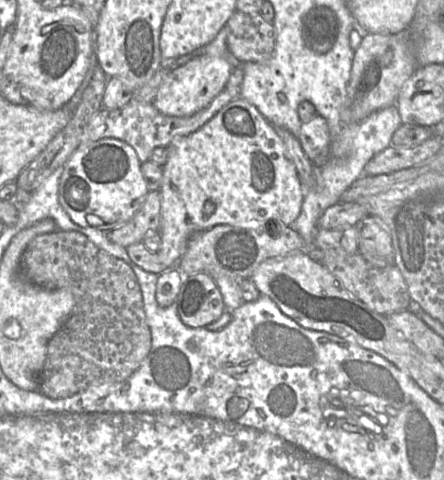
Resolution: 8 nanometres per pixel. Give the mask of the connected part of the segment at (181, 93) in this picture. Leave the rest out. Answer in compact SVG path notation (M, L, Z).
M203 55L167 70L153 100L154 107L167 116L187 117L208 106L226 87L233 65L228 57Z

